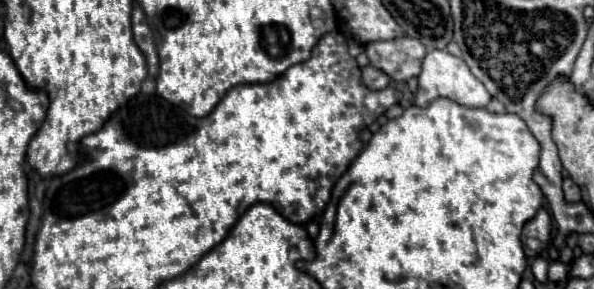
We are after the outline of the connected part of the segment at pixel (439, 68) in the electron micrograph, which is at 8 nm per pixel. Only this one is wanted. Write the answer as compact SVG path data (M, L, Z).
M439 49L429 51L423 59L423 67L417 79L419 79L419 87L415 93L415 105L419 107L425 107L439 97L447 97L465 107L487 107L487 103L491 101L489 91L485 91L485 85L469 71L465 61L461 57L451 55L449 51L439 51Z

